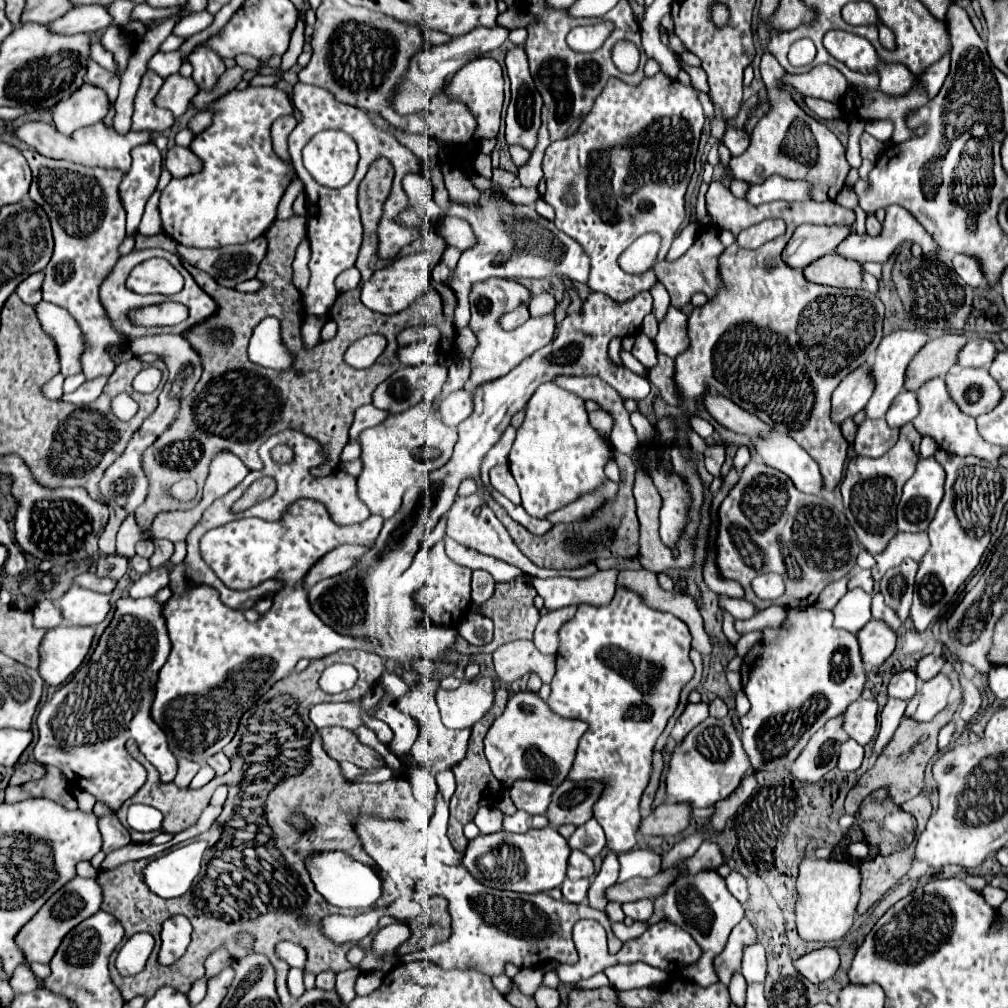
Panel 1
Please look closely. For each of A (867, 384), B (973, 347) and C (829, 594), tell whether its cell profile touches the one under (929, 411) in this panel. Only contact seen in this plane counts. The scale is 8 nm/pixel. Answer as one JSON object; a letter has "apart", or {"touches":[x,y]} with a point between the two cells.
{"A":"apart","B":"apart","C":"apart"}

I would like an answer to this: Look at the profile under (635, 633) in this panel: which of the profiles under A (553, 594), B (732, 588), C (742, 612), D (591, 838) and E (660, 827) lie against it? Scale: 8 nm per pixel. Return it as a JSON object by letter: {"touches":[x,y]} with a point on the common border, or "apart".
{"A":{"touches":[602,604]},"B":"apart","C":"apart","D":{"touches":[602,829]},"E":{"touches":[639,828]}}

